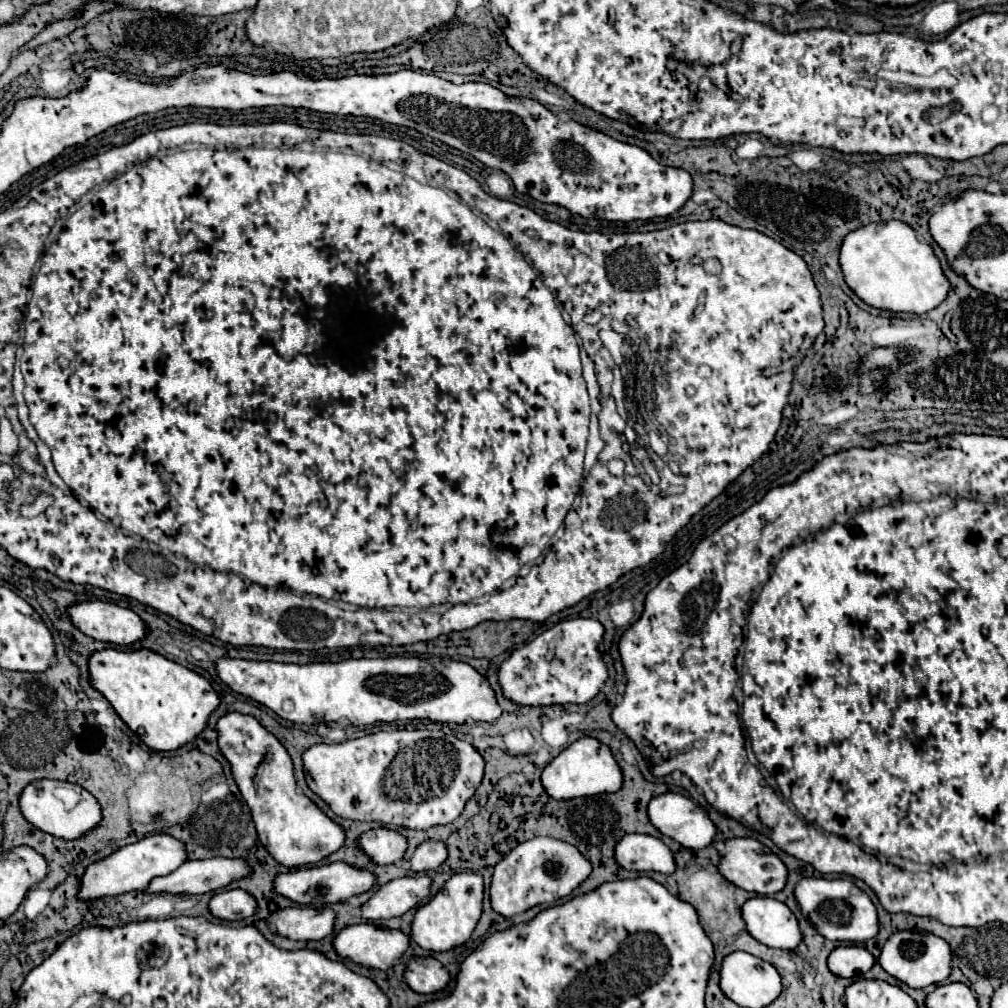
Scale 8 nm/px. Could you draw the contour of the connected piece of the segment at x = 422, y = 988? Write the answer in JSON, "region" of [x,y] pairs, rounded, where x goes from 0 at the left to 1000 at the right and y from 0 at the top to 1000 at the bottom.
{"region":[[[408,950],[402,956],[400,972],[408,982],[428,986],[441,980],[441,976],[445,974],[445,966],[441,964],[439,956],[432,950]]]}

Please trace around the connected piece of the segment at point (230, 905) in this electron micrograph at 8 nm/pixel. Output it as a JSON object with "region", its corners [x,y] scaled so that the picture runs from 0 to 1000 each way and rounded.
{"region":[[[241,883],[215,885],[207,893],[207,905],[217,913],[241,913],[253,907],[253,891]]]}

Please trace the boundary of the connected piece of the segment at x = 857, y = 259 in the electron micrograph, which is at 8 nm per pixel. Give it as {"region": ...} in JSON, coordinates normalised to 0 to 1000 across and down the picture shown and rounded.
{"region":[[[892,218],[860,222],[836,236],[832,262],[840,284],[862,304],[884,310],[918,312],[932,304],[941,288],[922,242],[914,242],[904,224]]]}

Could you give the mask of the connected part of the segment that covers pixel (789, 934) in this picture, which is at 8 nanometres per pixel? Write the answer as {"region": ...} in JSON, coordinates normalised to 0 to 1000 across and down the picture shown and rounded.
{"region":[[[765,889],[743,891],[735,899],[735,911],[741,919],[741,925],[763,940],[787,942],[795,937],[791,911],[777,895]]]}

